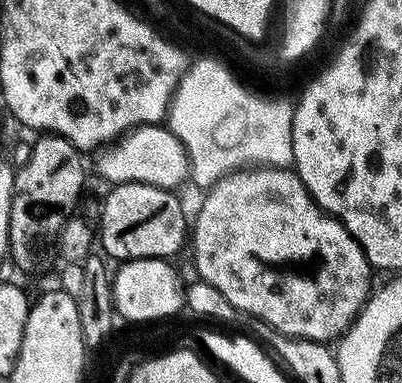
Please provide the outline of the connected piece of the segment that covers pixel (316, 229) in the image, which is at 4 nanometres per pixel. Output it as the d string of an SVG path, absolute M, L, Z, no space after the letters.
M249 166L239 172L231 172L229 176L223 176L217 184L213 184L211 188L207 189L203 196L204 201L201 202L200 209L196 212L196 220L194 216L194 223L190 228L192 260L196 263L197 274L200 275L197 277L203 283L214 286L214 290L218 290L218 294L222 294L222 298L226 298L226 302L230 302L230 306L234 306L237 313L244 315L245 312L246 315L253 316L254 319L261 320L264 324L269 324L274 331L281 332L284 338L305 342L311 342L311 340L339 341L340 337L352 327L361 308L367 304L369 296L374 291L374 283L372 284L374 269L372 263L366 258L362 246L358 246L358 242L348 233L346 226L342 226L342 222L338 222L316 205L314 198L306 190L306 186L300 181L295 171L291 167Z

